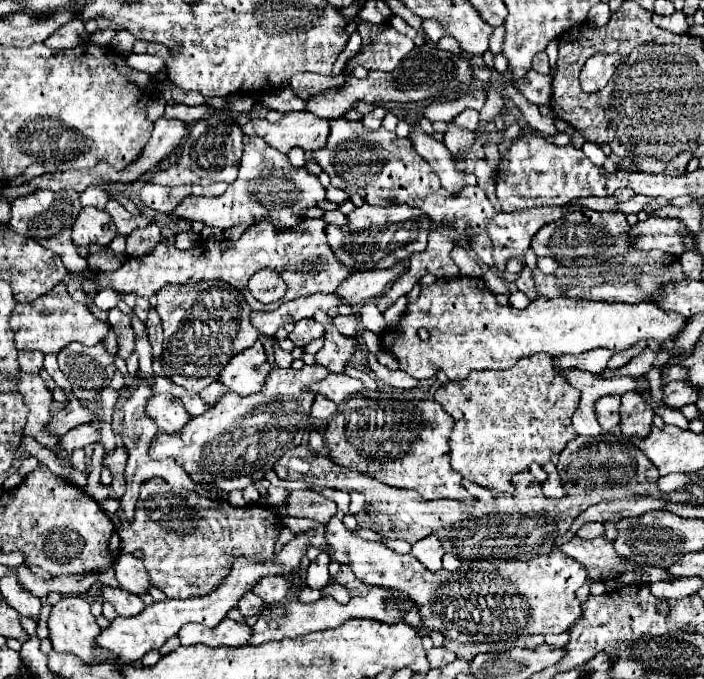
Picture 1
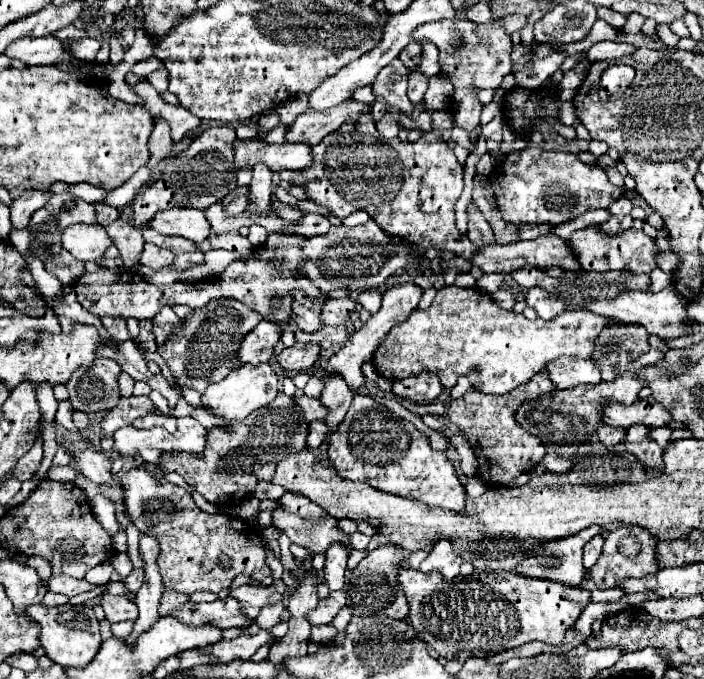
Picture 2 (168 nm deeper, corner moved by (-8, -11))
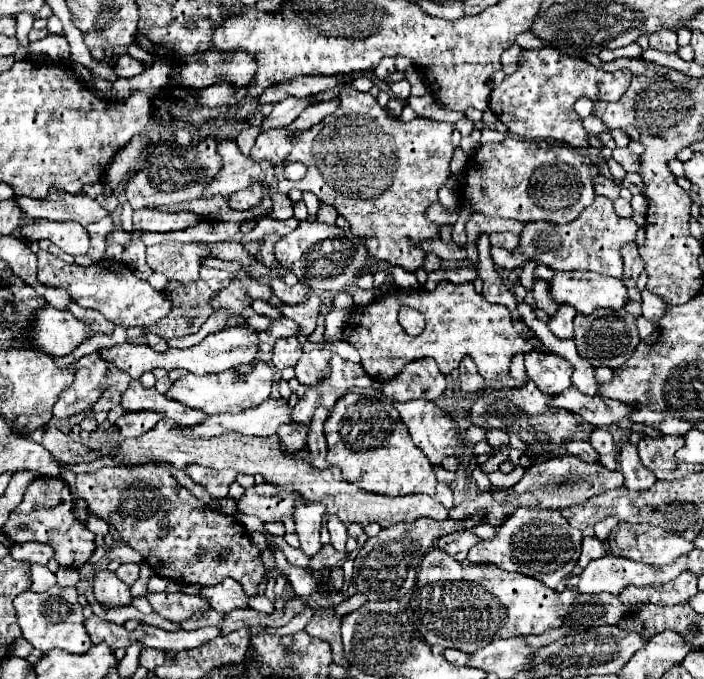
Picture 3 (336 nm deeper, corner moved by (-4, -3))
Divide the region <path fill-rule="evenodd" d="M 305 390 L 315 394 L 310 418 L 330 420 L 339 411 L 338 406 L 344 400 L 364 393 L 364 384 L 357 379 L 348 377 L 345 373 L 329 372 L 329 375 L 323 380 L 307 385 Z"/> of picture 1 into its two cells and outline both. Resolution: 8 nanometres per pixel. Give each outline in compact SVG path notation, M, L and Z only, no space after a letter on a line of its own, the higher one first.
M331 373L323 380L319 380L312 385L307 385L305 390L308 393L315 394L315 396L326 397L327 400L340 406L344 400L348 400L351 396L358 396L364 393L364 384L345 373Z
M317 395L313 401L313 406L311 406L310 418L330 420L338 411L337 404L327 400L326 397Z

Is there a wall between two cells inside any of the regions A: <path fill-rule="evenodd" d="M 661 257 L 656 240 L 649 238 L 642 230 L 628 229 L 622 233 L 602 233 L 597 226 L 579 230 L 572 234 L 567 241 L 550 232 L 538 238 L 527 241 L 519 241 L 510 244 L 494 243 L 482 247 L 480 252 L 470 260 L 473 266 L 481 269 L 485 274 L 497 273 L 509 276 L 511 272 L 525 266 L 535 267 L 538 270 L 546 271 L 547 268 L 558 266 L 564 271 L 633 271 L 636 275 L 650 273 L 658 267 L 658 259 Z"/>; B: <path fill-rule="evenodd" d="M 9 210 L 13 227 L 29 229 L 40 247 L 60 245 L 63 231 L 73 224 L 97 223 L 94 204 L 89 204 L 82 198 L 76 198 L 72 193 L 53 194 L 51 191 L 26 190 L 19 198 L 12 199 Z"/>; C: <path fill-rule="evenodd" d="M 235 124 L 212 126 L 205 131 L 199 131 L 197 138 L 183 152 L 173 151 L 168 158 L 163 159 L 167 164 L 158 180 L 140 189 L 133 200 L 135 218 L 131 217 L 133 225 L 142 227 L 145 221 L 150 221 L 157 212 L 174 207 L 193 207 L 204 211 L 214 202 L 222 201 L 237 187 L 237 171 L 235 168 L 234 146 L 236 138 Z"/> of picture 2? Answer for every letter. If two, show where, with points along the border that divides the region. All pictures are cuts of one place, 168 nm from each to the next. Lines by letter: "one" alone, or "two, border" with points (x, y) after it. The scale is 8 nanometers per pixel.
A: two, border (568, 241), (567, 245), (575, 256), (578, 267)
B: two, border (54, 194), (30, 217), (27, 225), (28, 228)
C: one

